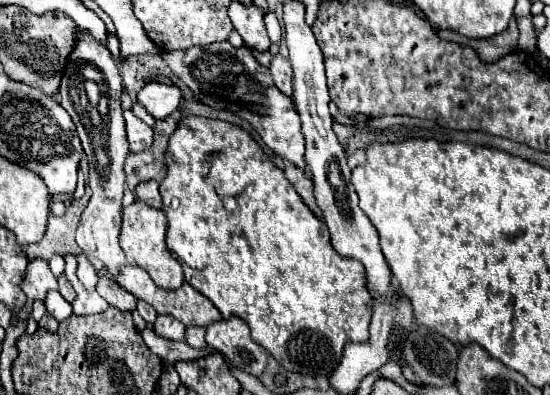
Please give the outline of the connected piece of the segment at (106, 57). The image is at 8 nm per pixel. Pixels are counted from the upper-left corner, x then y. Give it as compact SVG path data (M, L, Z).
M88 31L80 33L80 39L70 55L66 73L60 85L60 105L66 107L68 115L76 125L76 133L82 139L84 153L90 161L90 189L92 197L88 207L80 217L80 227L76 231L76 243L86 255L98 257L104 267L114 273L126 263L126 255L118 245L120 223L122 223L122 191L126 187L122 175L122 163L128 155L128 141L120 107L122 77L118 65L106 47L96 43Z

